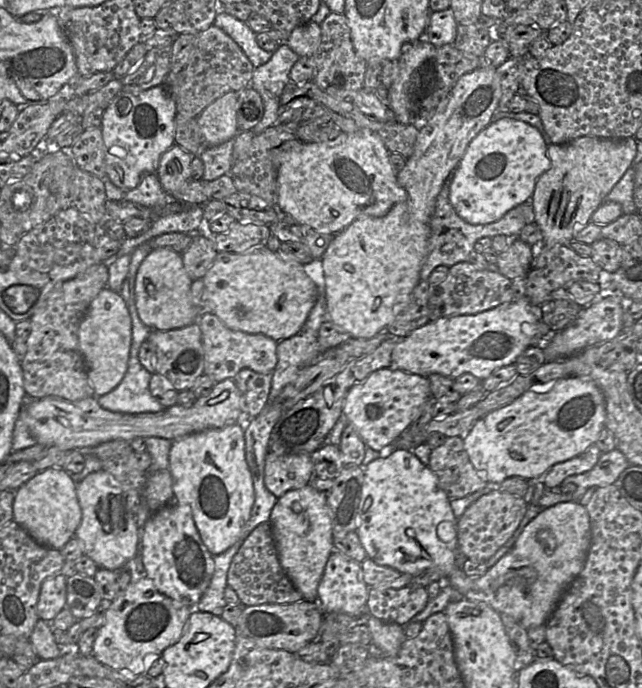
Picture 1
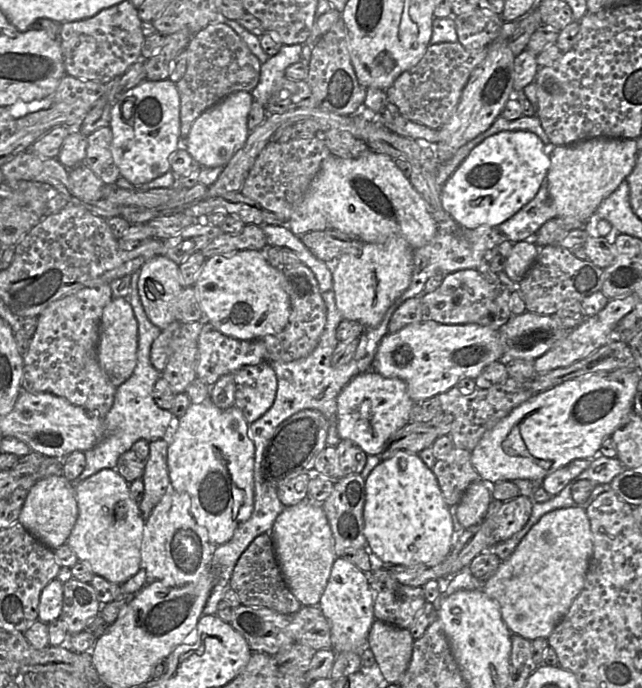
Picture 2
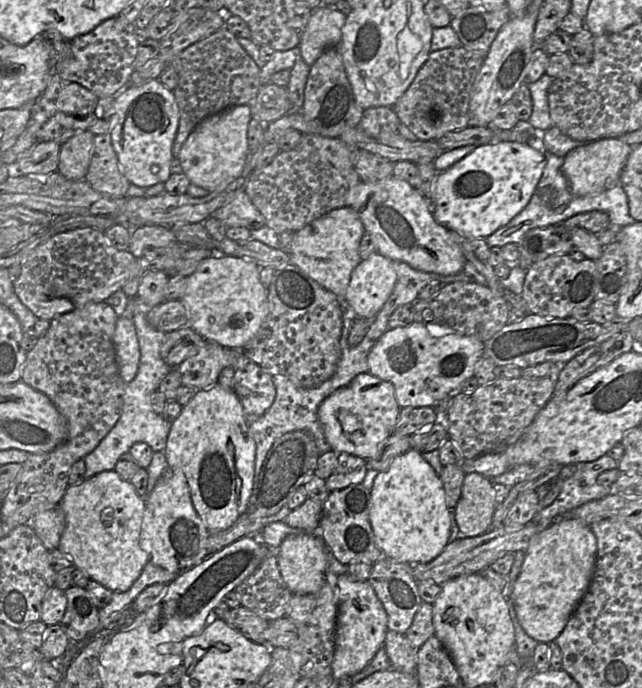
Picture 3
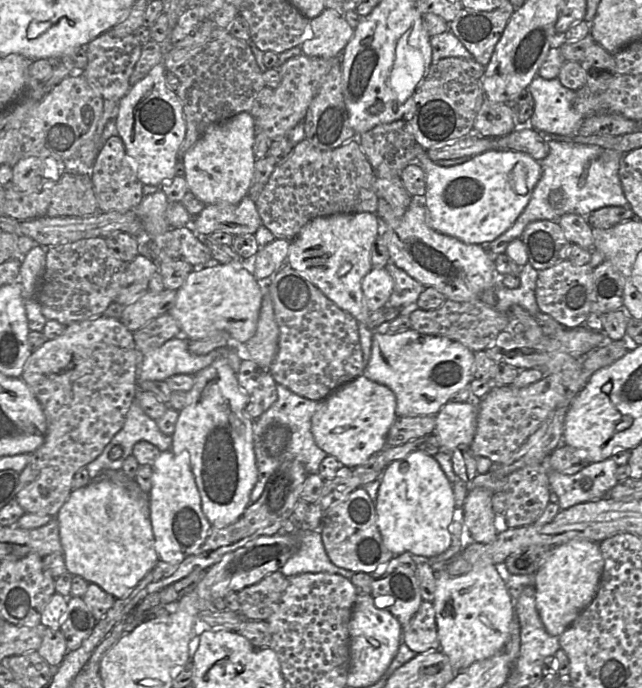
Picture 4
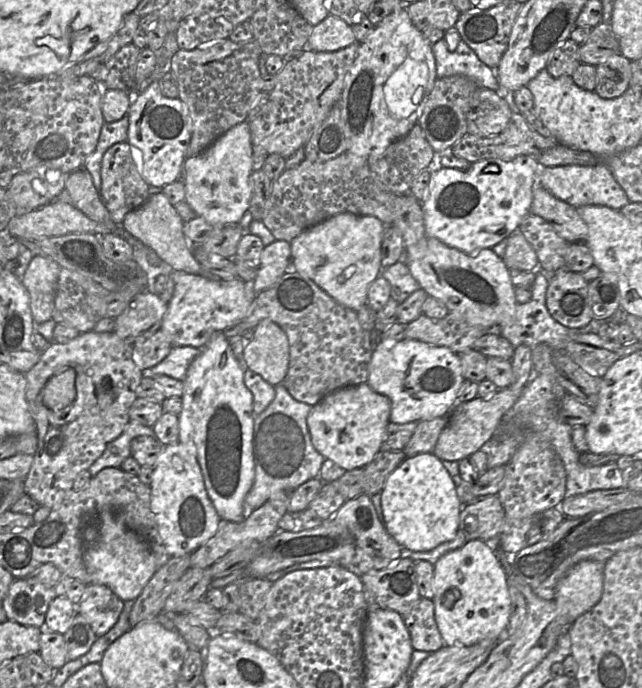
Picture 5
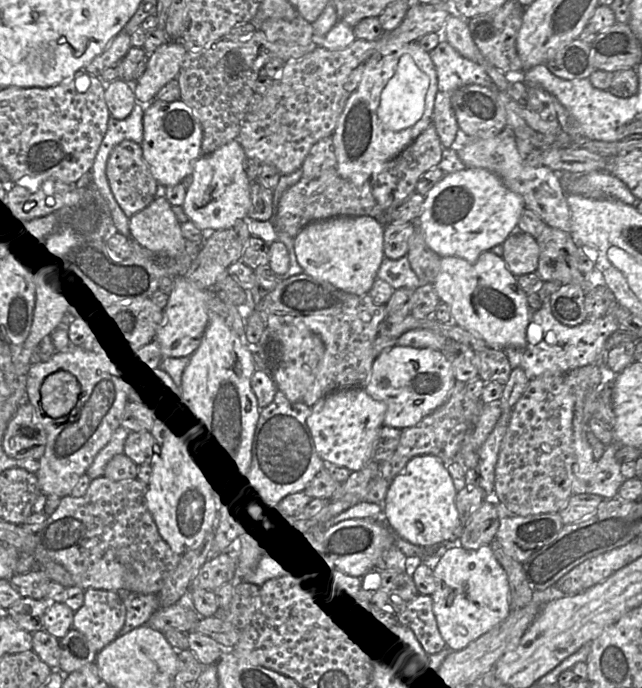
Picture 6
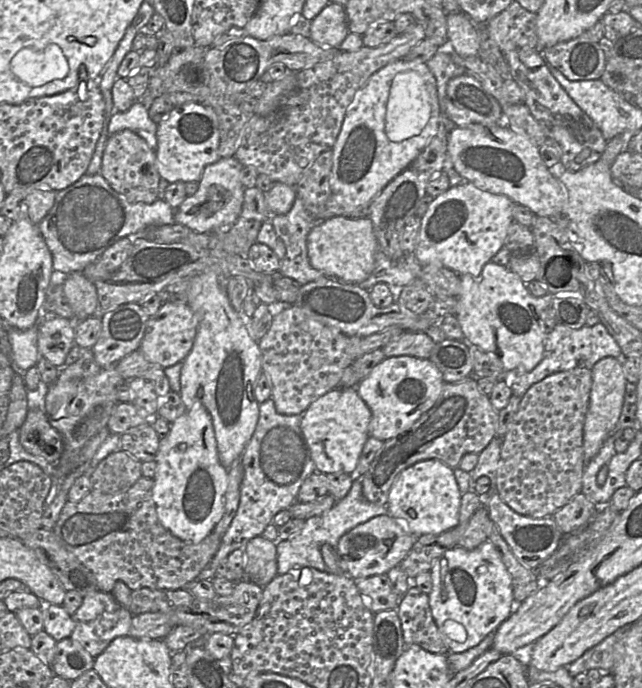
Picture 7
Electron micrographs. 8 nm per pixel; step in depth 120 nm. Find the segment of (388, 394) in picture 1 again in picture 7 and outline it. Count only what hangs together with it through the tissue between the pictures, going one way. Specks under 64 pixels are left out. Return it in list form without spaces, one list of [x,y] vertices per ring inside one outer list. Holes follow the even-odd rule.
[[[337,387],[312,402],[302,414],[301,430],[316,471],[351,474],[369,438],[372,413],[356,387]]]

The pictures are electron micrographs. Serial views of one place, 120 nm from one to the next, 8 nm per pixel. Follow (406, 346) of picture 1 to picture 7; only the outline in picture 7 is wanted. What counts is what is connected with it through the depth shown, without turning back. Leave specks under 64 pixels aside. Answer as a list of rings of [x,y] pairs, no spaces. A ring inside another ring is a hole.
[[[407,355],[385,357],[356,386],[372,413],[369,435],[387,441],[409,430],[435,404],[443,385],[440,371],[429,359]]]

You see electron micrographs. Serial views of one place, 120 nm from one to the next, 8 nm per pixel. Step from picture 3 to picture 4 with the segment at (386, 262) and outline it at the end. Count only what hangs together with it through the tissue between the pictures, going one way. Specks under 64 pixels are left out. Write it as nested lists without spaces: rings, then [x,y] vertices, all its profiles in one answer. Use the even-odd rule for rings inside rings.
[[[372,268],[362,279],[364,301],[369,311],[382,309],[392,294],[394,280],[386,268]]]

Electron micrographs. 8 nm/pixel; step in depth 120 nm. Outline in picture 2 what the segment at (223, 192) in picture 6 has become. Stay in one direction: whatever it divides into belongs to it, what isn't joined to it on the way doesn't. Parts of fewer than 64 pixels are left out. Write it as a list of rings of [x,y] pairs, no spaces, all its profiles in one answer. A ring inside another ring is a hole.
[[[237,91],[203,112],[193,123],[183,145],[201,167],[224,167],[241,149],[249,135],[248,115],[254,101],[252,93]]]

